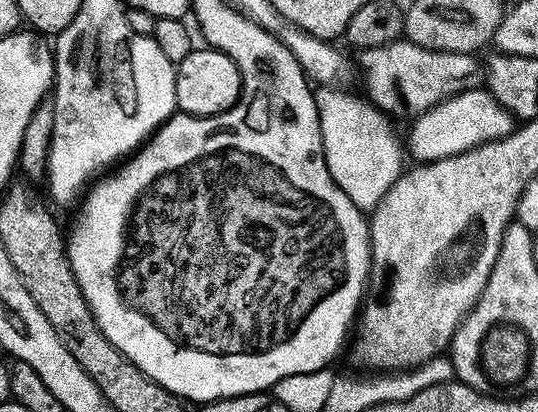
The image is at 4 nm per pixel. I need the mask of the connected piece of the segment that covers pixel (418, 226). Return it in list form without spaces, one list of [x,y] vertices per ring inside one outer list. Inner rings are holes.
[[[466,152],[405,170],[371,212],[368,223],[369,282],[372,291],[378,295],[371,294],[363,302],[356,319],[356,334],[348,347],[351,361],[358,367],[367,367],[367,372],[408,371],[433,355],[443,354],[458,326],[476,305],[496,265],[500,245],[506,241],[506,227],[512,220],[502,219],[502,223],[498,223],[494,207],[486,207],[486,203],[482,203],[482,191],[474,191],[474,187],[462,179],[462,175],[466,175],[466,167],[462,167],[458,159],[466,159]]]

